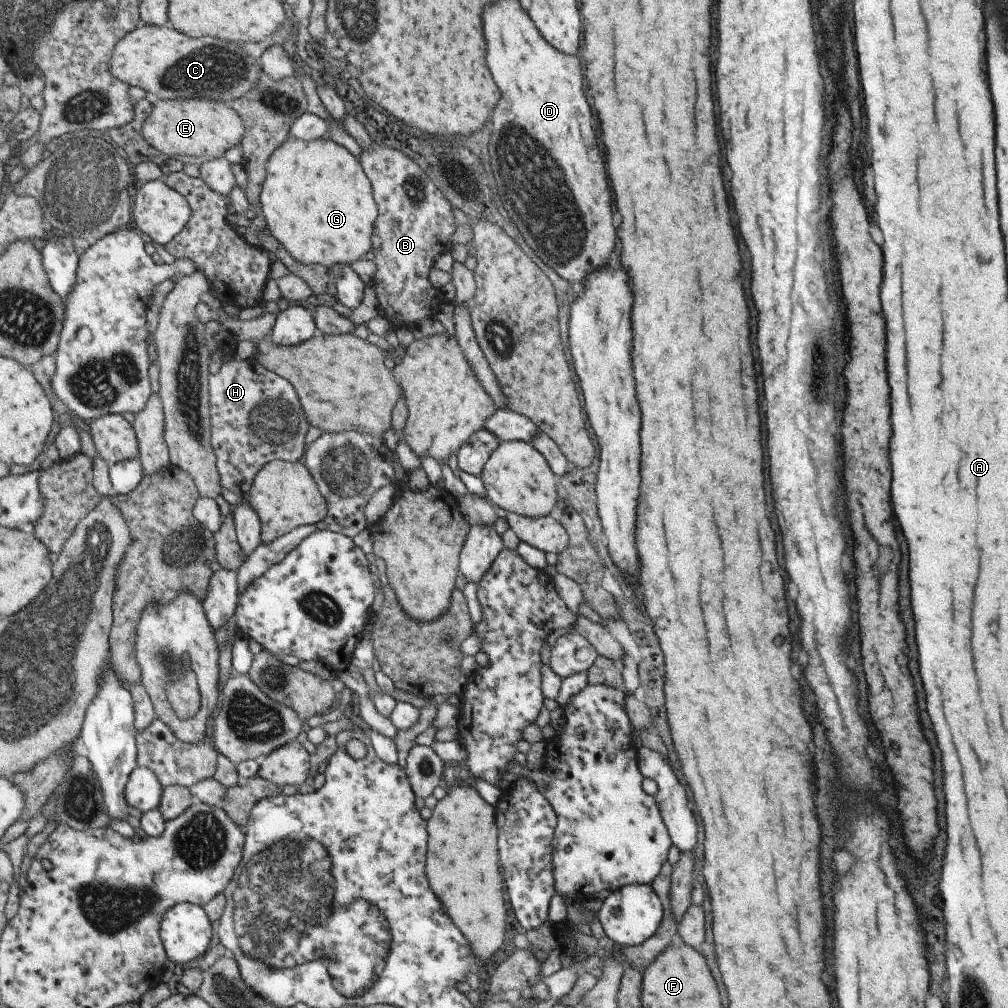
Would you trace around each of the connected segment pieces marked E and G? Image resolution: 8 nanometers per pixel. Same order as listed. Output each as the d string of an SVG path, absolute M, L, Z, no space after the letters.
M205 97L161 100L152 104L142 135L157 150L170 156L201 156L204 160L223 157L223 154L241 144L246 134L242 116L227 102Z
M289 137L269 157L261 204L266 230L303 264L320 264L329 270L337 263L357 262L373 248L374 226L379 216L374 185L360 158L333 140Z

